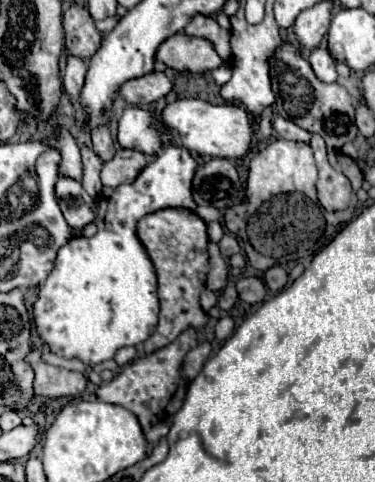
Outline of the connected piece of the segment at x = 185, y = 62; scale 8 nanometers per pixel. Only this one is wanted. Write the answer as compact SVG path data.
M174 34L158 48L156 60L164 62L176 70L190 70L190 72L208 72L216 70L224 64L224 60L216 54L214 44L204 38L188 36L188 34Z

